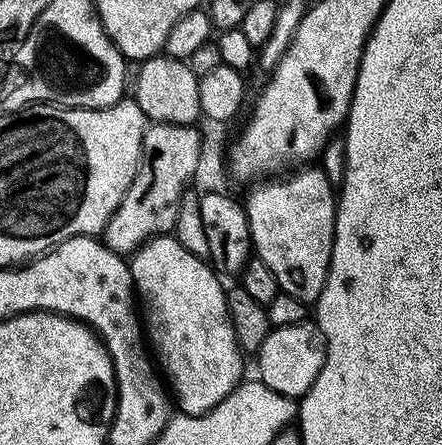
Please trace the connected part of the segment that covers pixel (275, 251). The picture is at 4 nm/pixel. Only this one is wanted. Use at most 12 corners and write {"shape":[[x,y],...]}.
{"shape":[[320,166],[243,199],[256,258],[316,304],[333,259],[334,185]]}

